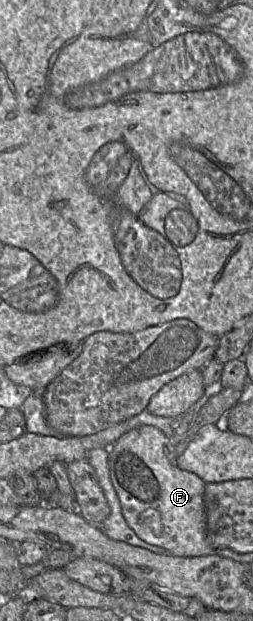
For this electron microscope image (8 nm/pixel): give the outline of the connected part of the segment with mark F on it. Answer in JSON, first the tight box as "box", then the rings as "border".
{"box":[108,425,214,557],"border":[[[151,425],[138,426],[123,434],[108,450],[109,473],[128,526],[148,544],[164,548],[178,557],[199,557],[214,554],[207,541],[204,489],[206,483],[194,473],[181,470],[176,464],[176,450],[168,436]]]}

